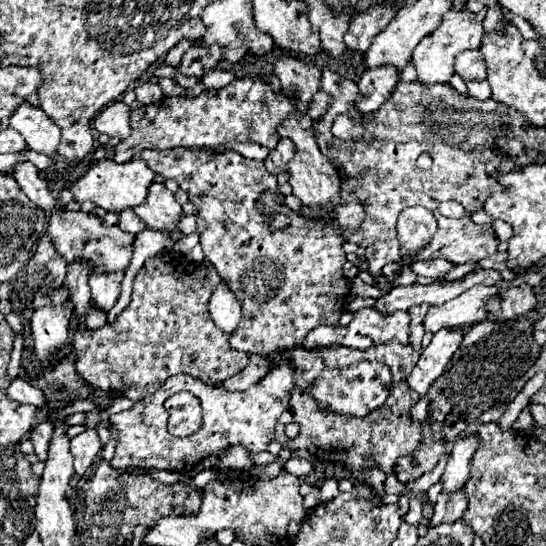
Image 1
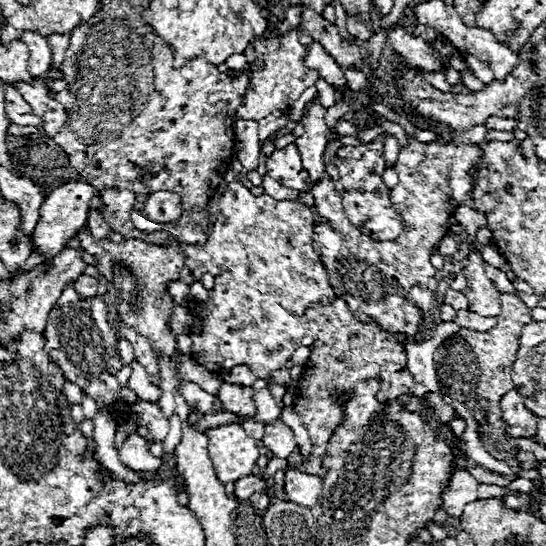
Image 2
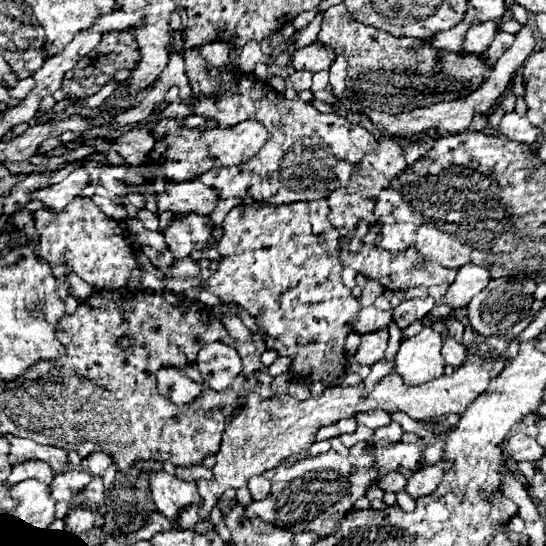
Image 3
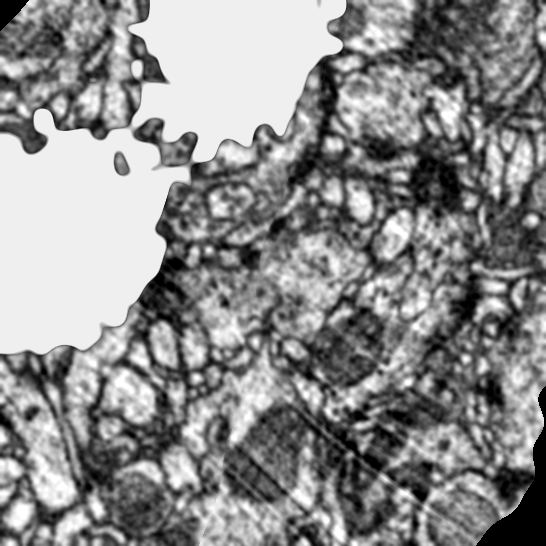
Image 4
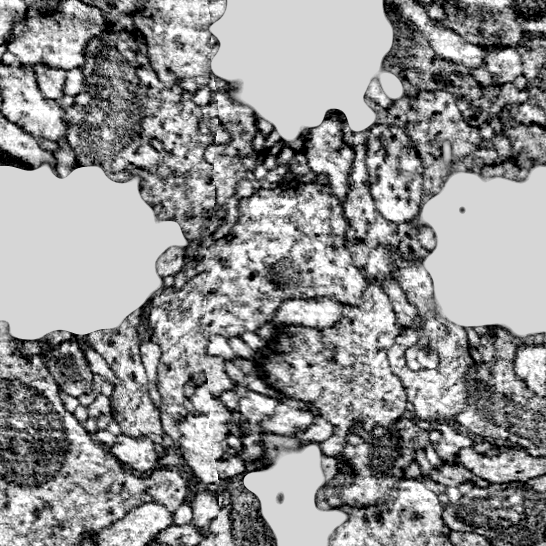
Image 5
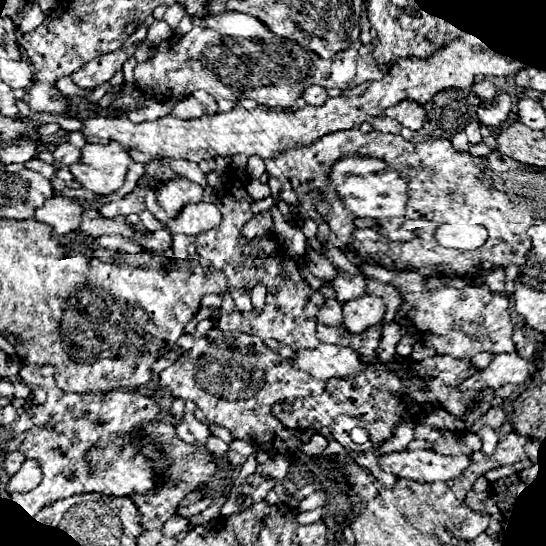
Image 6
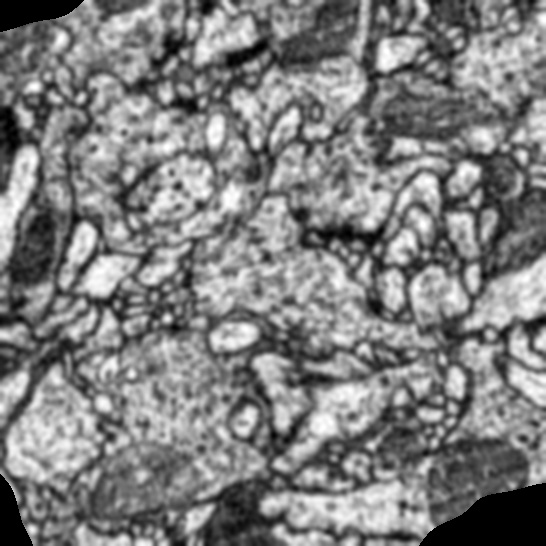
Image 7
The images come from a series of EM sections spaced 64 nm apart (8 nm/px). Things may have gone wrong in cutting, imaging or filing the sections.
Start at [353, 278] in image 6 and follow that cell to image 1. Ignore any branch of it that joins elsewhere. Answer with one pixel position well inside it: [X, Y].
[432, 268]

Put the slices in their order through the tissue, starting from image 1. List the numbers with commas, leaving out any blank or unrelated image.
1, 5, 7, 2, 3, 4, 6

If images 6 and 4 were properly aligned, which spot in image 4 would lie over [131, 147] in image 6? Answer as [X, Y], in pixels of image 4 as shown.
[113, 363]

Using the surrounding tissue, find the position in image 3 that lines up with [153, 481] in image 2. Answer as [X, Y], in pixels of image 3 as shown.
[434, 442]

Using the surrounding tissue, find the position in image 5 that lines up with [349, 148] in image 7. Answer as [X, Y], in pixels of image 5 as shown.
[376, 383]

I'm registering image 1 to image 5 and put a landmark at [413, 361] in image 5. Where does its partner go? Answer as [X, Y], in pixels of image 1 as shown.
[175, 405]

